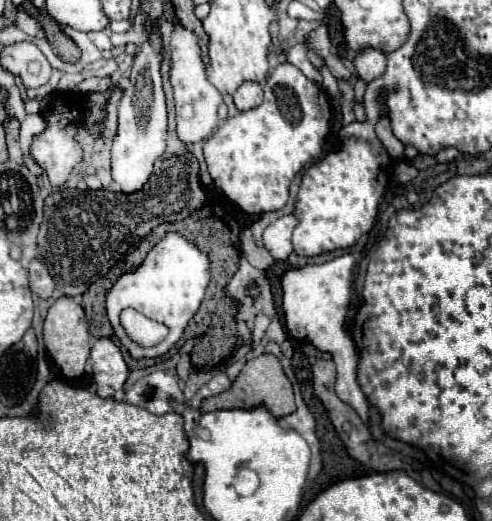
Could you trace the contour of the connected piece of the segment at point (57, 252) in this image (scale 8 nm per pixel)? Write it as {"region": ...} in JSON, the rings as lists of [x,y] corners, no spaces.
{"region":[[[162,56],[162,80],[164,80],[164,92],[168,100],[168,148],[166,152],[156,160],[154,172],[144,184],[142,190],[126,194],[126,192],[108,192],[108,190],[80,190],[80,188],[54,188],[50,196],[46,196],[44,204],[44,220],[40,224],[38,234],[38,250],[40,260],[46,264],[50,276],[54,278],[56,286],[66,296],[82,296],[94,282],[98,282],[102,276],[110,272],[112,266],[122,260],[122,256],[130,254],[138,248],[138,244],[158,226],[164,222],[176,222],[188,218],[194,210],[198,210],[204,202],[204,190],[198,180],[198,162],[196,158],[186,150],[186,144],[182,144],[176,136],[176,116],[174,116],[174,98],[172,98],[172,86],[170,86],[170,66],[166,62],[166,56]]]}

